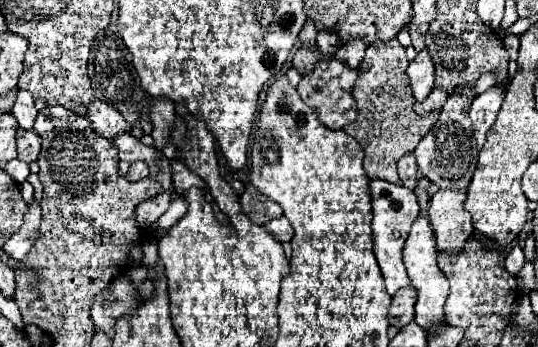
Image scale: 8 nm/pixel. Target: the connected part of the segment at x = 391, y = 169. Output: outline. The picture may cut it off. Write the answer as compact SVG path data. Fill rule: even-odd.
M397 38L371 44L365 52L365 58L359 66L359 76L355 80L355 86L353 86L353 98L357 100L359 114L357 114L355 122L351 122L343 128L349 136L353 136L361 144L361 148L365 152L363 168L365 168L367 176L369 178L383 178L383 180L389 180L393 184L401 182L397 176L399 158L405 154L411 154L415 150L415 146L419 144L419 140L433 128L435 120L439 118L439 112L431 112L429 116L417 116L413 110L413 104L409 104L409 96L413 96L413 92L409 88L409 80L407 80L407 72L405 72L407 64L409 64L409 60L405 56L405 48L399 44Z

